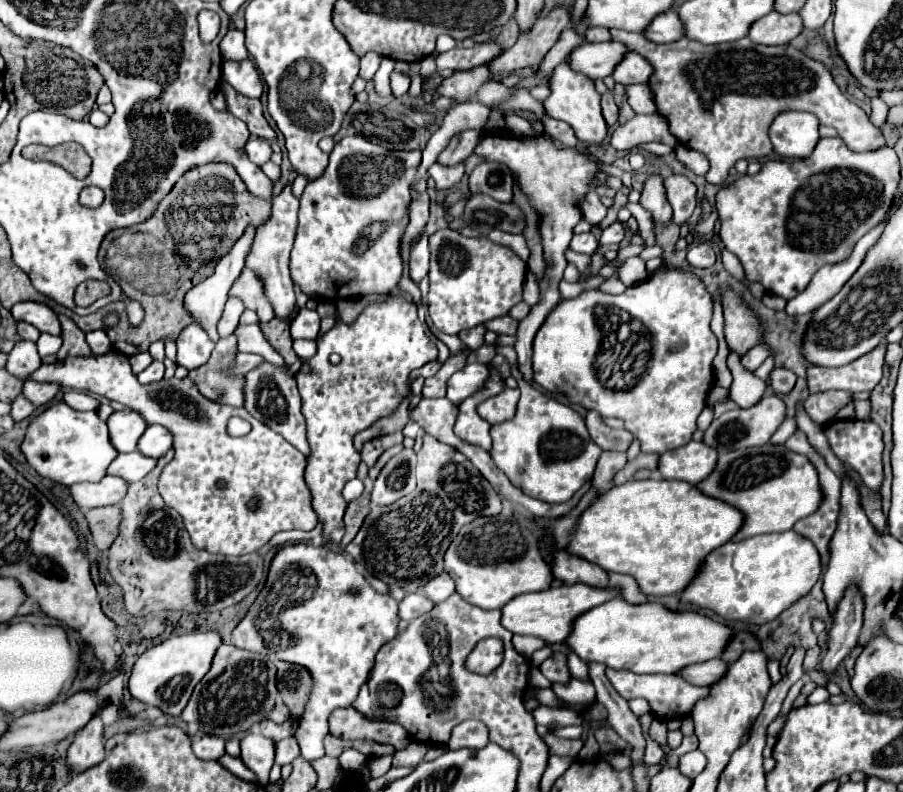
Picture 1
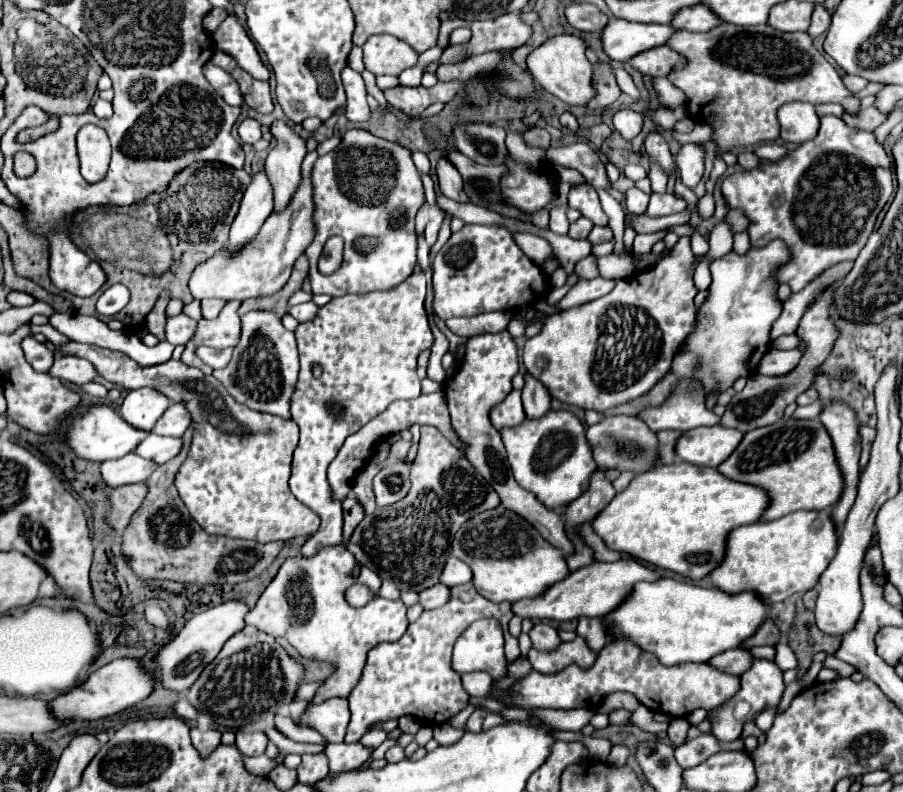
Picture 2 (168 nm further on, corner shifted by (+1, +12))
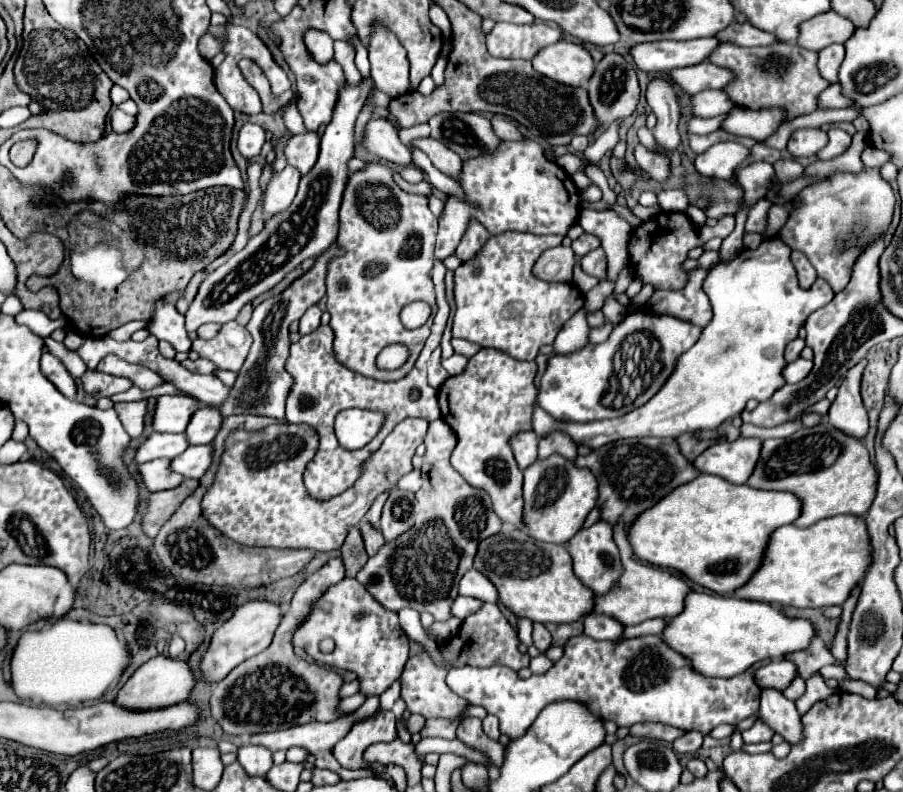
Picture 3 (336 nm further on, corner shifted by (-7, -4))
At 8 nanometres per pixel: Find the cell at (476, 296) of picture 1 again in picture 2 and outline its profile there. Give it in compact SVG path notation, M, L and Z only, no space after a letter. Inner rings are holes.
M467 224L451 234L433 260L433 308L441 320L471 317L483 312L511 312L539 302L539 294L551 288L549 276L533 264L503 226Z

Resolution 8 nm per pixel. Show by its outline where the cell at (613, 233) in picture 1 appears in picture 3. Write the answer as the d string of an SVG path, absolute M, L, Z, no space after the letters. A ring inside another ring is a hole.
M597 248L595 252L589 252L587 256L583 256L581 268L589 276L595 276L599 280L605 280L607 278L607 256L605 256L603 248Z

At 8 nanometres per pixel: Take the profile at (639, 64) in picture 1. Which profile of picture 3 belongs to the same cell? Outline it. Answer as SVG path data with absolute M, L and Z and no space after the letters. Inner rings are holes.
M699 62L695 66L685 66L685 68L671 70L669 78L671 78L673 84L677 84L681 88L681 92L693 96L695 92L701 92L701 90L723 88L725 84L729 84L733 74L729 70L723 70L723 68L715 66L715 64Z

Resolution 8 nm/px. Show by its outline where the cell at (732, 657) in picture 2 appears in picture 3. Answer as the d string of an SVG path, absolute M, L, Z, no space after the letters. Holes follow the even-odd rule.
M789 660L771 662L753 674L759 688L777 688L777 690L785 690L795 676L797 676L795 664L791 664Z

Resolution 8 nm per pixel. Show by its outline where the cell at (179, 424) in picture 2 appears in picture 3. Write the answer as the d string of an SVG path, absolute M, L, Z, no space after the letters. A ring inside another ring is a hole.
M201 408L197 412L193 412L191 420L189 420L189 426L185 430L185 436L187 436L187 442L191 446L195 444L209 444L219 426L221 426L221 414L217 410L211 410L211 408Z

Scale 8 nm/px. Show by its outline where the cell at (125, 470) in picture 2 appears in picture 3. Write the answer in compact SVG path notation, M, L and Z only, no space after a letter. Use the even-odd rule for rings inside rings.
M151 460L147 464L141 464L139 474L141 474L141 482L149 492L175 488L183 480L183 476L177 476L175 472L169 470L169 460Z

